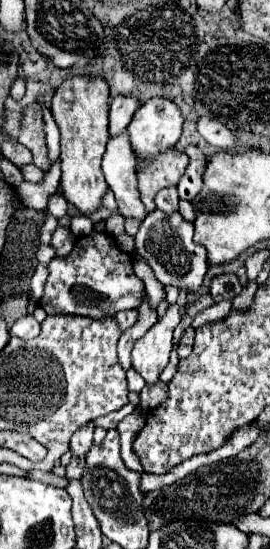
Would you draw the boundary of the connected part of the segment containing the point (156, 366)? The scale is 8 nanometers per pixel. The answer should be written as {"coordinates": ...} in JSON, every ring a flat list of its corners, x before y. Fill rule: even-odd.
{"coordinates":[[171,304,167,312,147,330,147,334,133,342,131,362,147,384,159,382,159,374,169,362,169,352,173,348,173,328,179,324,179,320,181,310,177,304]]}

